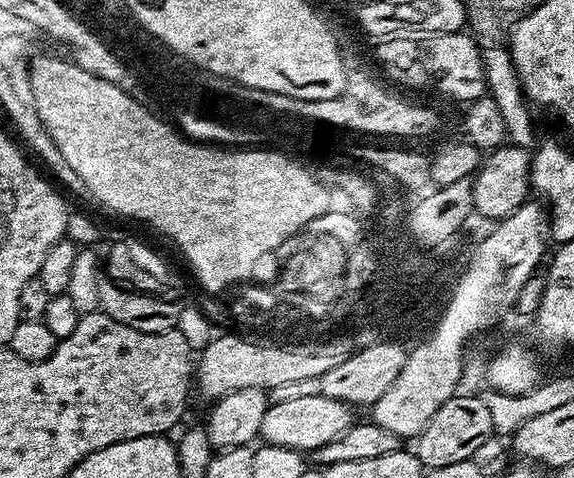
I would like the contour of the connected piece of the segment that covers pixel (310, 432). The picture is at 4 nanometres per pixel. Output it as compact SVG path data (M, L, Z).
M307 395L305 398L285 399L280 402L275 399L264 414L264 422L260 433L261 439L272 446L295 448L303 454L312 454L320 446L328 446L332 438L340 438L344 430L355 423L351 405L323 395Z

